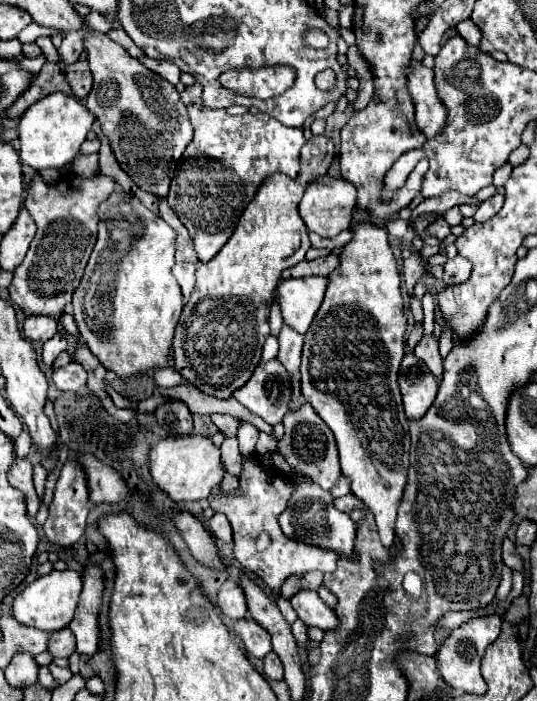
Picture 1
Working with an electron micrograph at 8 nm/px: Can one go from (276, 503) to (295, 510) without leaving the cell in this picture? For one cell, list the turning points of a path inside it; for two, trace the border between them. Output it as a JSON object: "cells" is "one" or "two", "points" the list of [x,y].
{"cells":"two","points":[[291,478],[293,493],[287,502],[286,509],[278,517],[282,533],[286,537],[295,539],[300,543],[332,550],[339,557]]}

